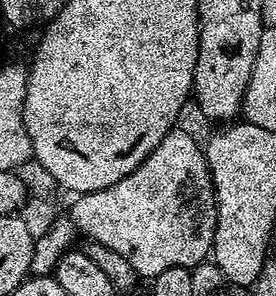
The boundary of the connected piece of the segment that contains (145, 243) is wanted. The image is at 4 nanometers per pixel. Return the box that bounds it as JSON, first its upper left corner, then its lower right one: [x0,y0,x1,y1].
[72,127,216,279]

